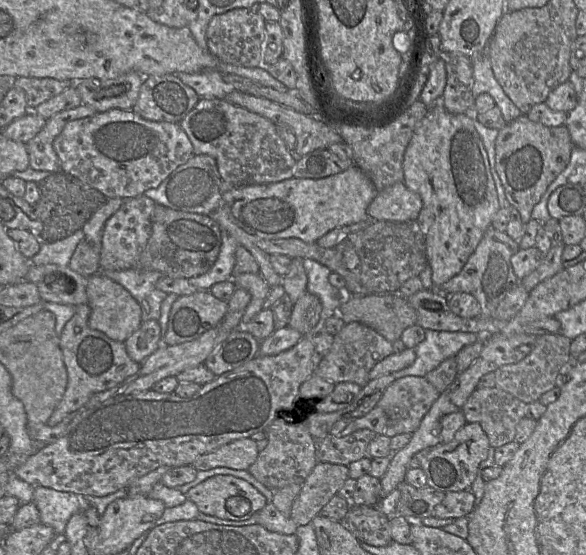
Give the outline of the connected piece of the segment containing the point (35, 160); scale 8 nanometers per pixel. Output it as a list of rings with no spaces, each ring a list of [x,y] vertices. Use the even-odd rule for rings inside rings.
[[[82,103],[76,108],[56,113],[46,120],[41,131],[25,144],[29,155],[29,167],[49,173],[59,172],[59,159],[53,148],[54,139],[68,122],[92,116],[96,112],[93,107]]]

